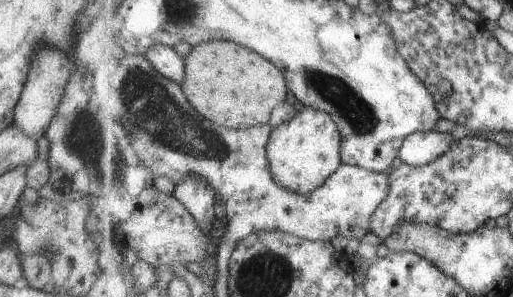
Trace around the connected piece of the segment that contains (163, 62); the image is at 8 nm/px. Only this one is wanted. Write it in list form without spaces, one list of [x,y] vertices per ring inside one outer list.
[[[156,44],[146,54],[160,73],[183,85],[187,76],[186,58],[182,57],[175,47],[166,44]]]

